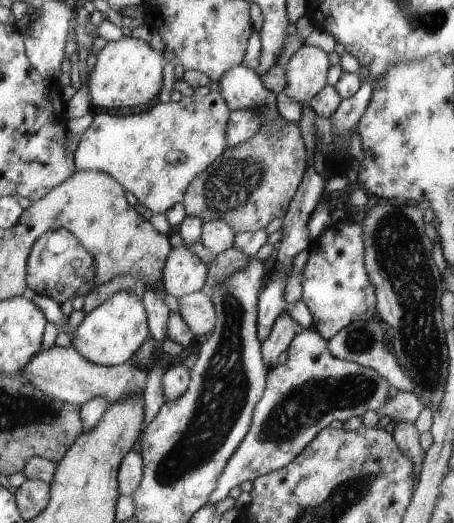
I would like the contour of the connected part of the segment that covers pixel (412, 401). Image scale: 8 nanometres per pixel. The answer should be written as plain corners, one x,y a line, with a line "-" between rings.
394,391
384,407
380,407
376,414
379,418
389,416
392,421
406,421
414,424
418,415
426,408
423,400
414,393

